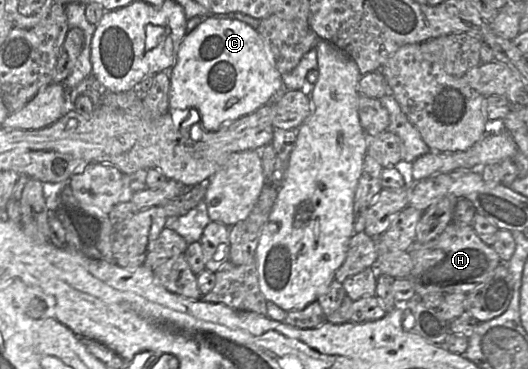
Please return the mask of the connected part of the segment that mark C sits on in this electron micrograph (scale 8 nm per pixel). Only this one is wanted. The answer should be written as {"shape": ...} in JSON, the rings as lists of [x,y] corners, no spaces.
{"shape":[[[209,16],[203,23],[198,25],[191,33],[188,33],[181,43],[178,51],[177,63],[171,71],[171,88],[170,88],[170,108],[171,109],[187,109],[195,108],[199,111],[202,122],[206,130],[210,132],[218,131],[225,125],[245,117],[257,111],[261,107],[272,103],[278,97],[282,96],[284,91],[283,79],[280,74],[273,54],[267,43],[260,33],[249,24],[231,17],[225,16]]]}

